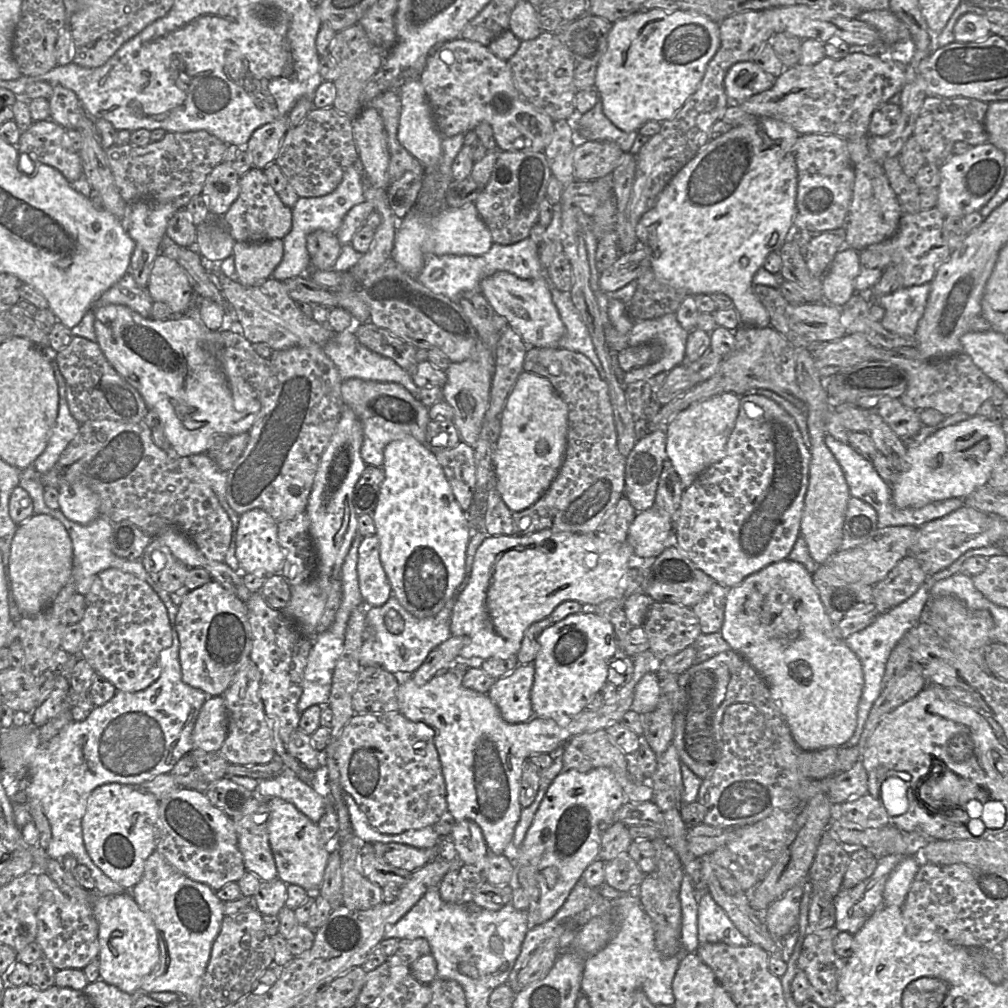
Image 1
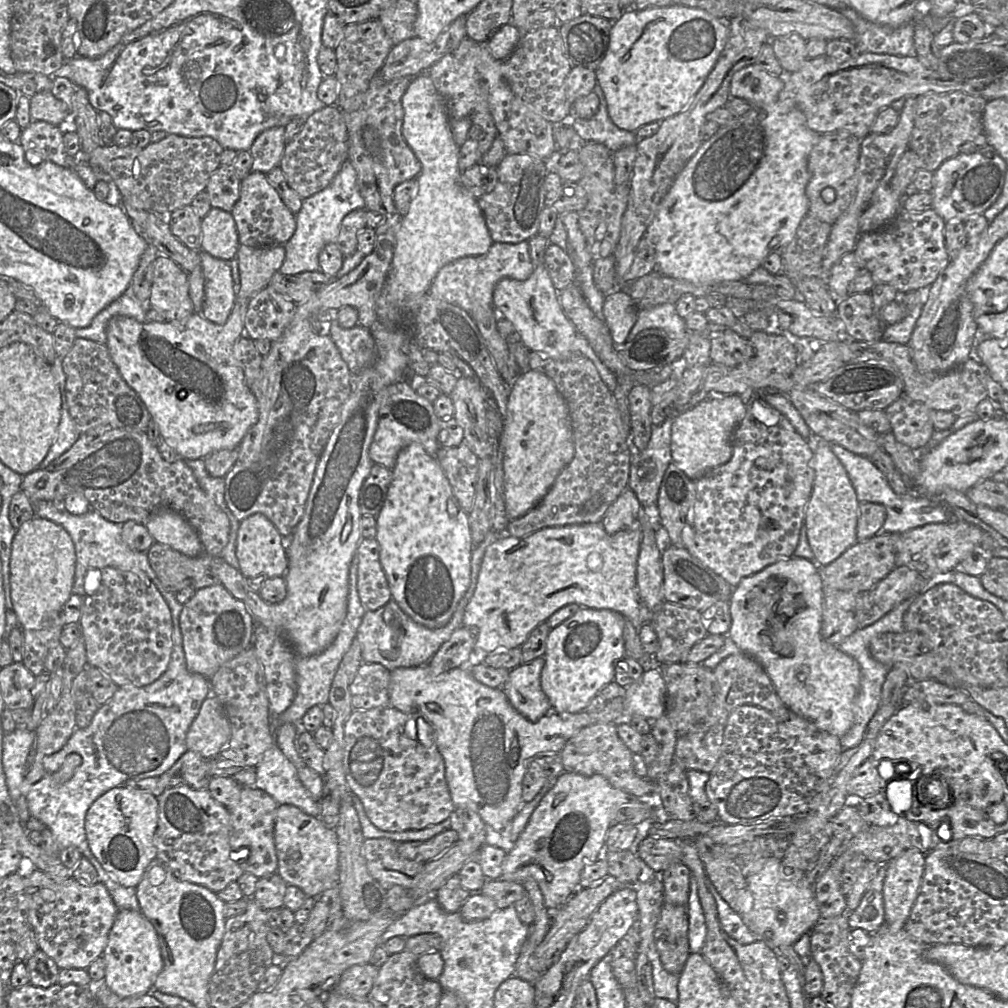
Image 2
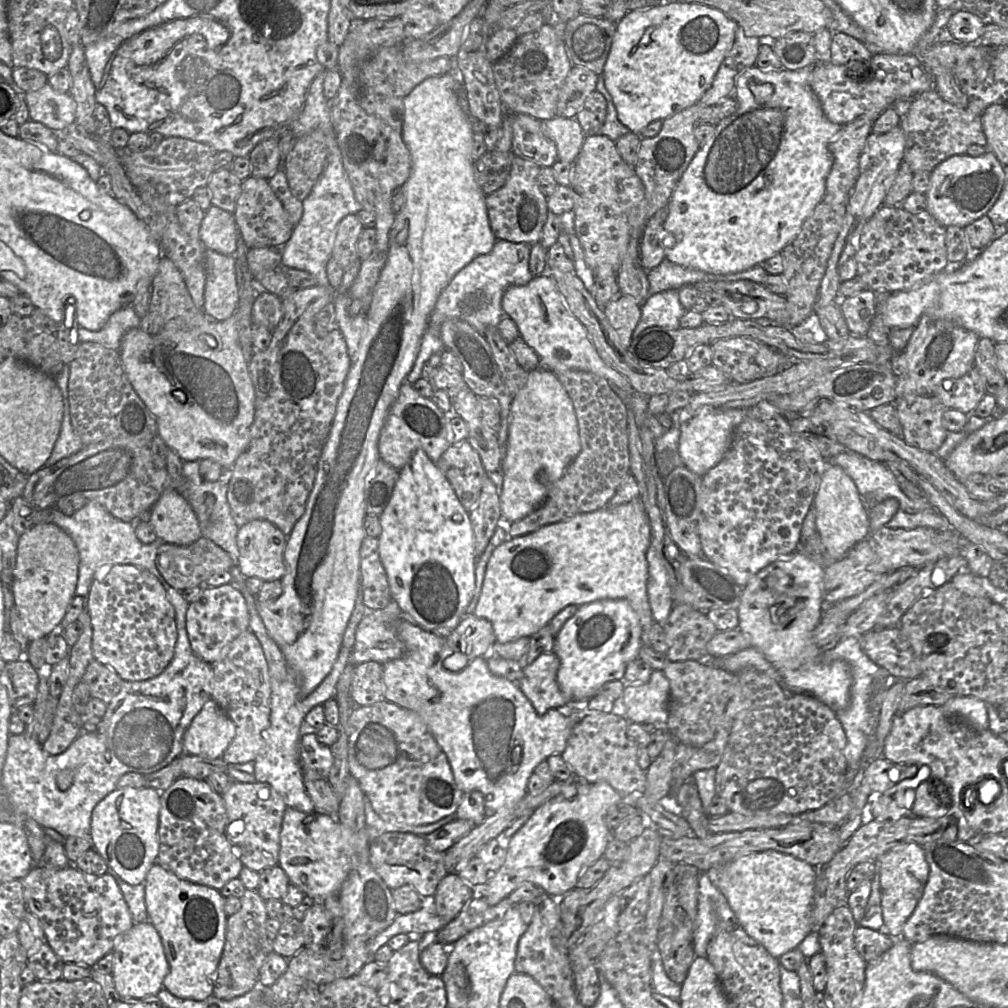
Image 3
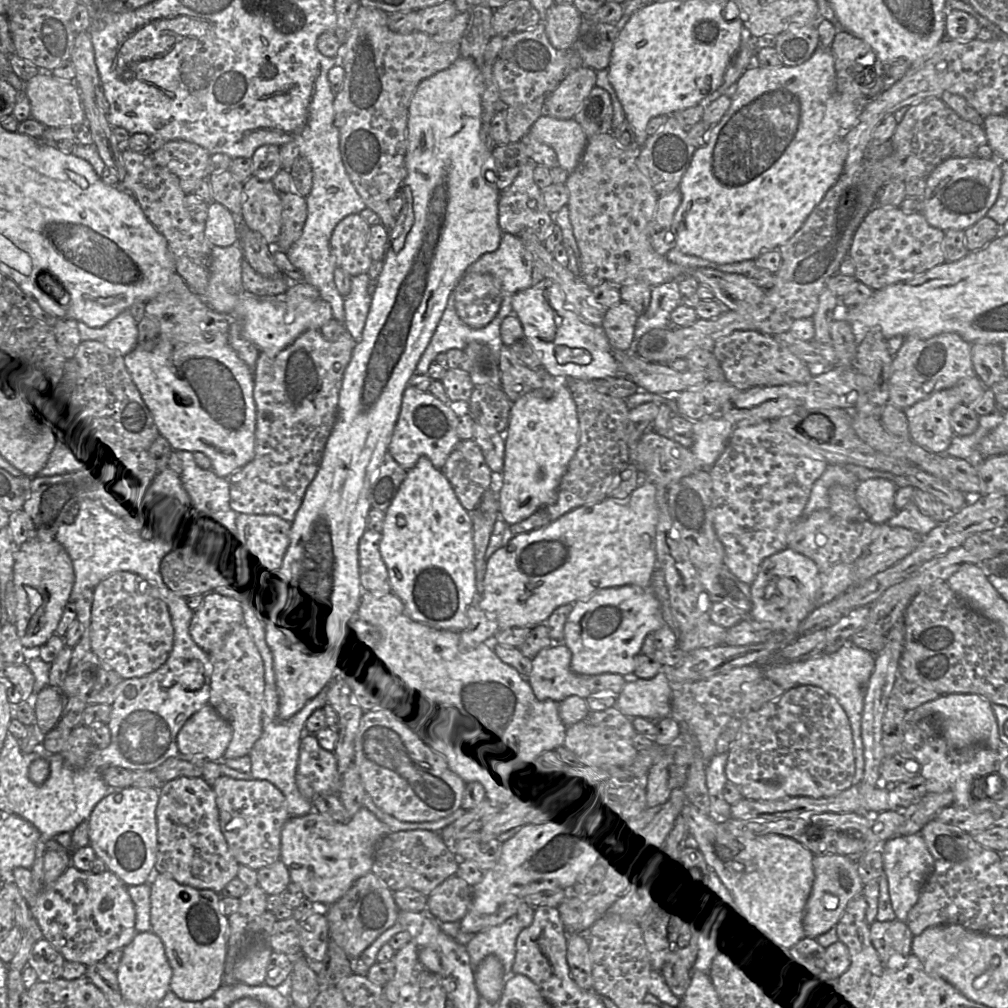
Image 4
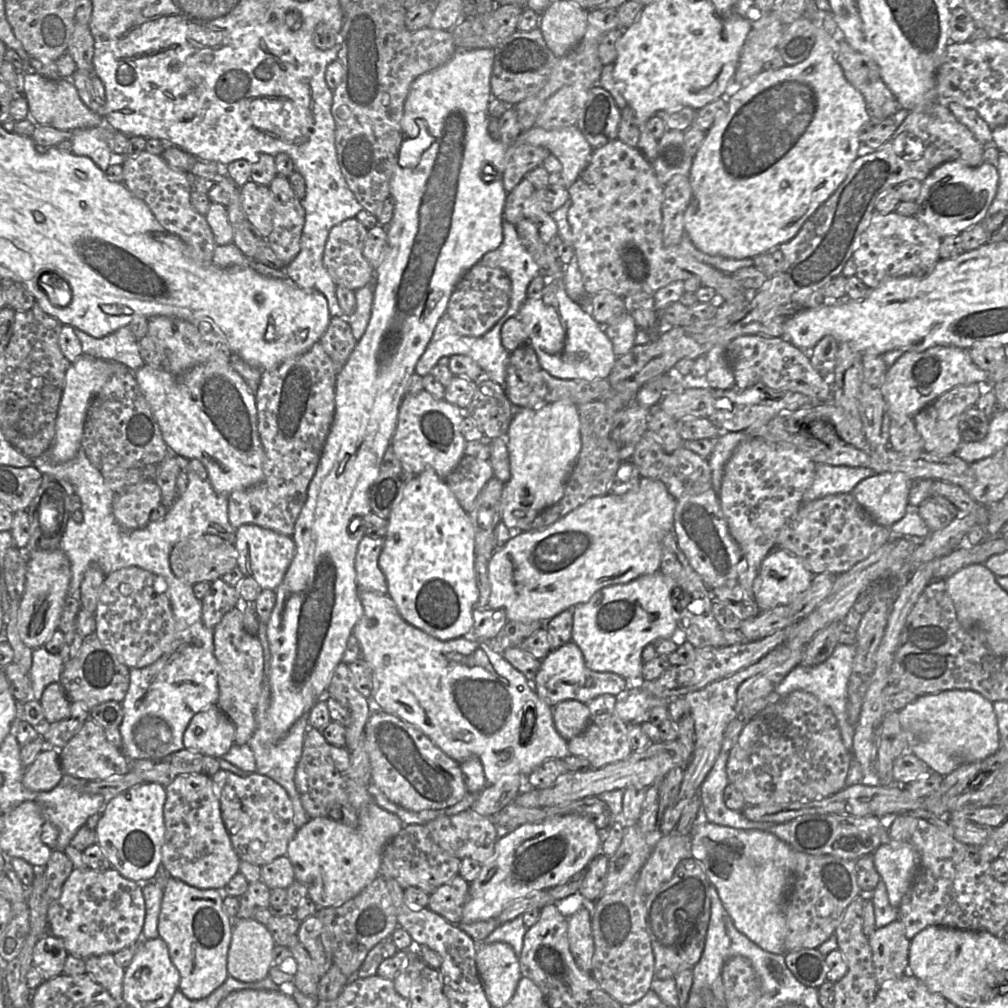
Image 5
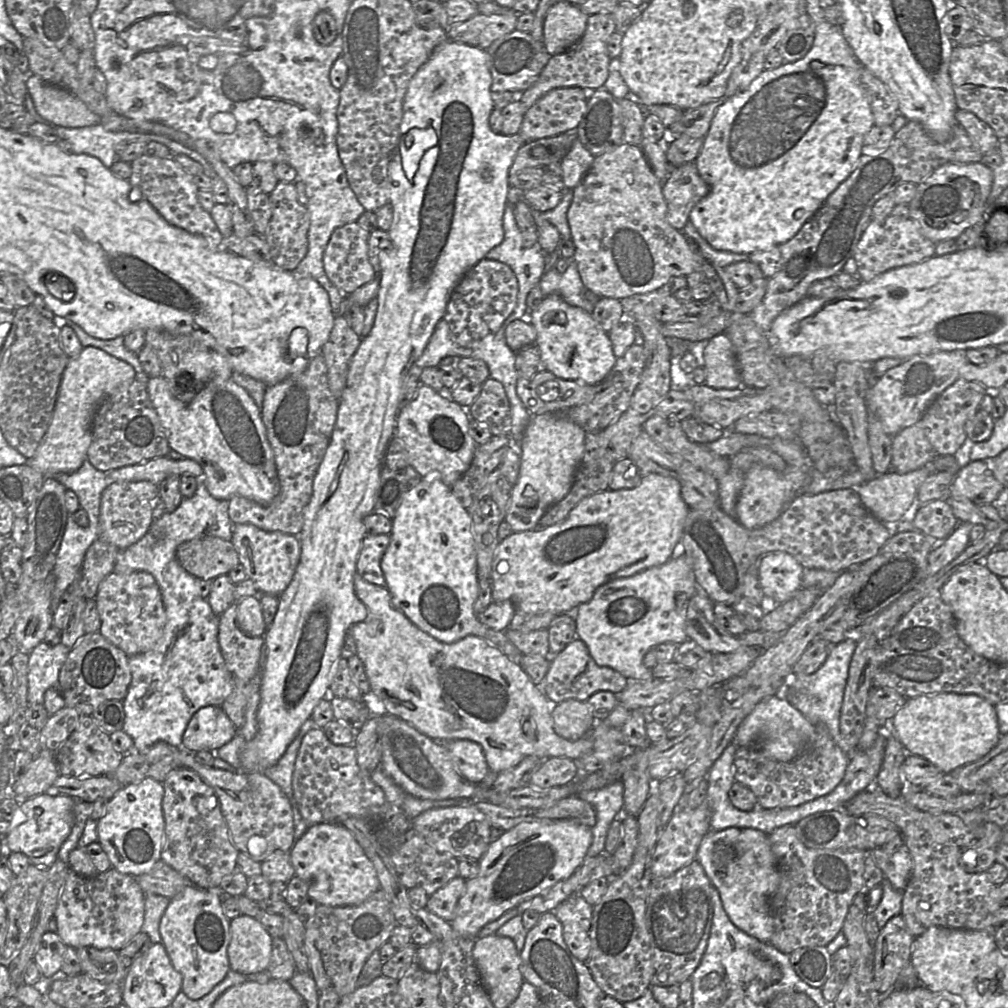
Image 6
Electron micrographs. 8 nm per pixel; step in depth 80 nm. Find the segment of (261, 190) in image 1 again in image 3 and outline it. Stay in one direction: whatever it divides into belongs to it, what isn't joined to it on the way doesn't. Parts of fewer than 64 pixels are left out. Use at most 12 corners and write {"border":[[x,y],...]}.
{"border":[[266,178],[242,181],[233,215],[249,248],[295,227]]}

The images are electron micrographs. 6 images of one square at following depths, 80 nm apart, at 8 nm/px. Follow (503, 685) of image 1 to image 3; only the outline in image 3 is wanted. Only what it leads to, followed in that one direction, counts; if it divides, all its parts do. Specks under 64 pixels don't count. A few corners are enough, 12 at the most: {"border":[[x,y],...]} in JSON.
{"border":[[544,653],[517,682],[538,715],[569,701],[557,684],[560,661]]}

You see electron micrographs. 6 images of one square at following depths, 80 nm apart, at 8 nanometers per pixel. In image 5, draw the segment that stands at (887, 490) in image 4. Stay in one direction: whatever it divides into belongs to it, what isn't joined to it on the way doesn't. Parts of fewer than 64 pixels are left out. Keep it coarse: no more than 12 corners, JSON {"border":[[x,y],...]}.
{"border":[[875,474],[851,494],[877,524],[905,515],[912,483]]}

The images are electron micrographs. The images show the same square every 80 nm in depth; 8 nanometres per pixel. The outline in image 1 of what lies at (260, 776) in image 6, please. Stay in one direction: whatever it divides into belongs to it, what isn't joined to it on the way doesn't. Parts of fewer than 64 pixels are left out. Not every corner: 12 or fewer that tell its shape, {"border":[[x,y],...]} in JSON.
{"border":[[255,794],[233,820],[246,870],[278,878],[269,844],[270,809]]}

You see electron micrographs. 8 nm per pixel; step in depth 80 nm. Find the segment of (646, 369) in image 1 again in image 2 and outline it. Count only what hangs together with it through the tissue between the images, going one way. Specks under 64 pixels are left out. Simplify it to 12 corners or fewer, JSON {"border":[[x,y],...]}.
{"border":[[671,303],[639,310],[632,340],[650,328],[676,335],[689,332]]}

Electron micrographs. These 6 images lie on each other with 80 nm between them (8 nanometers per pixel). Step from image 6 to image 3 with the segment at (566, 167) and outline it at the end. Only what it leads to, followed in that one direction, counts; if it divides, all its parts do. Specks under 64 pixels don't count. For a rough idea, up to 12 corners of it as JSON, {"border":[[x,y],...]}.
{"border":[[577,120],[542,121],[558,160],[574,164],[585,139]]}

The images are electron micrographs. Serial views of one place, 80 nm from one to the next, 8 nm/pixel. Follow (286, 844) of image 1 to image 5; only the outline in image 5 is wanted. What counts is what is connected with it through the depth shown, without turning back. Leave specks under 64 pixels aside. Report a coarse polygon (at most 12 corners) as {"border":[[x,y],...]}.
{"border":[[375,802],[351,828],[310,818],[288,844],[295,879],[338,907],[377,876],[404,827]]}

